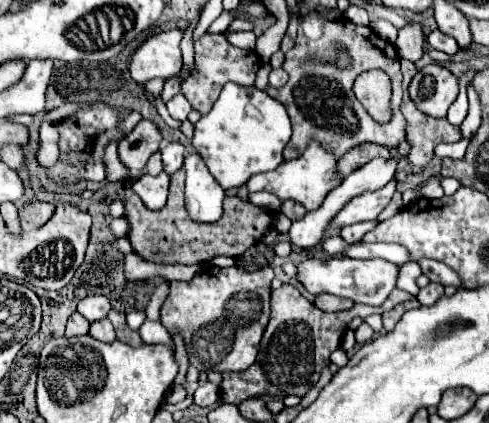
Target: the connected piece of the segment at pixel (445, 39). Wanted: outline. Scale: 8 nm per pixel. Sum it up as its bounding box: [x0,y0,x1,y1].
[426,30,458,54]

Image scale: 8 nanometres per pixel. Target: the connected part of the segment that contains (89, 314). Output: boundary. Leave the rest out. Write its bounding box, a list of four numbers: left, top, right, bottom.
[78,296,110,322]

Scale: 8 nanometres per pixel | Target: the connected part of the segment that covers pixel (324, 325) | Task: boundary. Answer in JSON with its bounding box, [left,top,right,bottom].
[222,284,414,404]

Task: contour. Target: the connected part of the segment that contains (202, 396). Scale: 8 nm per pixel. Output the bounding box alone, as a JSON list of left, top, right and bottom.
[194,382,220,406]

